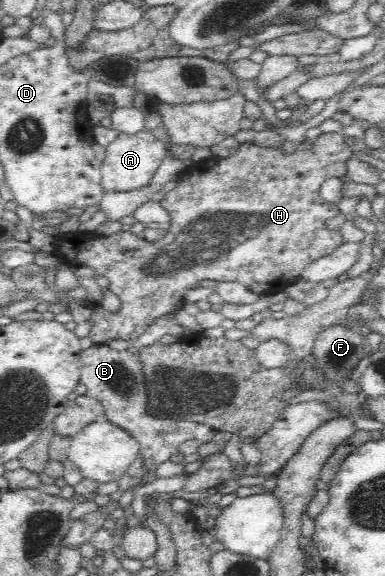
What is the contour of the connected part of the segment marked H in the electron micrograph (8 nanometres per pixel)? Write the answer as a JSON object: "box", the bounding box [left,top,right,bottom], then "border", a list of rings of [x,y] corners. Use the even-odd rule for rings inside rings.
{"box":[55,131,353,344],"border":[[[341,131],[321,134],[312,141],[297,144],[292,153],[278,148],[260,147],[254,142],[240,144],[238,153],[222,159],[211,157],[194,163],[178,178],[178,187],[162,199],[162,207],[171,217],[169,232],[158,243],[150,243],[142,236],[121,230],[110,236],[86,235],[82,231],[64,235],[56,241],[55,253],[61,260],[84,263],[109,281],[109,291],[122,303],[118,313],[110,314],[102,306],[95,306],[91,316],[94,326],[89,338],[94,344],[122,339],[132,344],[163,315],[174,313],[184,305],[184,294],[194,289],[198,281],[211,279],[238,282],[261,295],[284,291],[298,278],[307,265],[326,257],[342,245],[341,233],[328,230],[324,223],[340,213],[338,206],[328,204],[320,195],[322,183],[331,177],[346,175],[346,161],[353,150],[344,142]]]}

